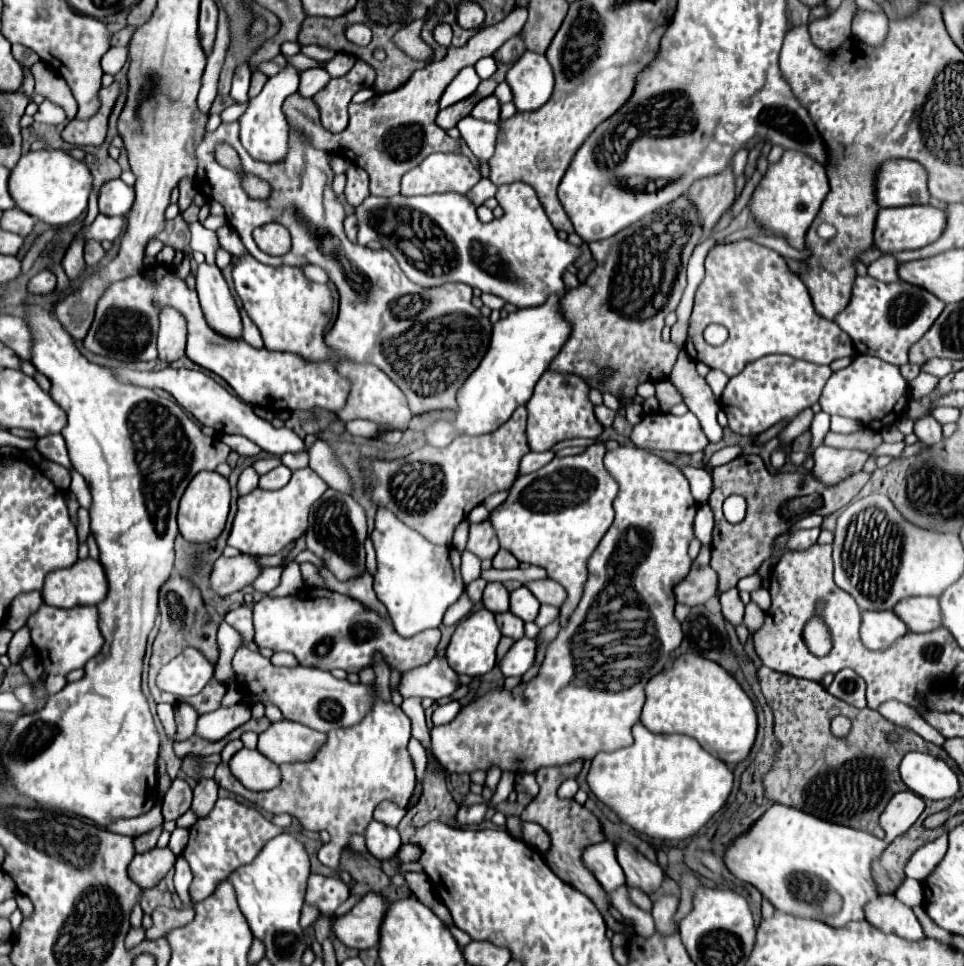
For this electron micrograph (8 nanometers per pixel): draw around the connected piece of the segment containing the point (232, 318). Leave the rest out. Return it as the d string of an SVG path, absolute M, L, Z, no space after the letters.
M205 262L199 264L197 294L209 328L225 338L239 340L243 332L239 308L217 266L209 266Z

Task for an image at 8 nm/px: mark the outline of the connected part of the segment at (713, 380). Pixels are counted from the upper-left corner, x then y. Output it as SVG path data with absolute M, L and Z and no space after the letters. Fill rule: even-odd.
M711 370L711 372L705 376L705 380L707 380L707 384L711 386L711 390L713 390L713 394L715 394L717 398L721 396L723 388L725 388L727 382L729 382L729 378L727 378L721 370Z

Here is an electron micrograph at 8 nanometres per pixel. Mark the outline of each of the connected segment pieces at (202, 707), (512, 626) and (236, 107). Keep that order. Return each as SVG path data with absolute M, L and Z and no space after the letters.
M211 678L209 684L199 692L199 696L193 696L193 698L181 698L177 700L177 704L189 704L197 710L199 716L207 714L207 712L213 712L221 706L221 700L227 692L227 686L223 682L219 682L217 678Z
M499 612L499 614L495 614L495 620L497 620L497 626L503 636L511 636L515 640L523 638L523 622L515 614Z
M233 104L231 108L227 108L227 110L223 110L221 113L221 119L223 123L231 123L239 119L241 114L243 114L243 110L247 108L247 104Z

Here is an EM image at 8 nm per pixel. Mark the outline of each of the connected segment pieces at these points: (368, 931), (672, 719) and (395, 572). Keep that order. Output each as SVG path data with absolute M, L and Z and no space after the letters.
M369 892L347 914L335 918L331 930L337 936L337 940L347 948L373 948L379 944L379 928L385 910L387 902L379 894Z
M681 654L669 668L649 680L639 720L657 734L687 734L695 738L703 750L727 766L747 758L757 734L757 714L751 698L727 670L697 654Z
M387 508L377 510L375 530L371 532L371 540L373 540L375 552L377 552L375 592L377 592L377 598L389 610L389 616L393 620L397 633L404 638L409 638L427 628L439 628L445 610L453 602L457 602L459 596L463 594L463 580L461 580L461 572L459 572L459 564L461 564L459 552L453 546L431 544L417 530L413 530L413 528L405 526L401 520L397 520L393 516L393 512L389 512Z

